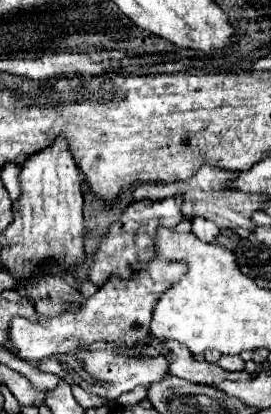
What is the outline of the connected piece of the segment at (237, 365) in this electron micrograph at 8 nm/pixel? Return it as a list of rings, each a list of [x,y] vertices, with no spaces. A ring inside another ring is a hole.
[[[223,355],[217,363],[219,367],[227,369],[227,371],[239,371],[239,369],[245,369],[245,361],[239,357],[239,355]]]

